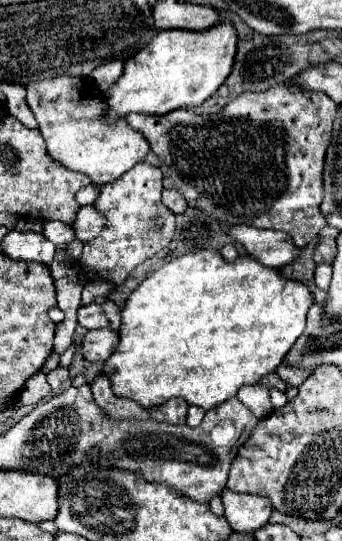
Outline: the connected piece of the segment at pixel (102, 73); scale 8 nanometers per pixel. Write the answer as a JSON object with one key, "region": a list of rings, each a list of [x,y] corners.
{"region":[[[116,60],[116,62],[108,62],[108,64],[102,64],[102,66],[94,68],[90,78],[96,82],[96,86],[102,92],[106,92],[122,76],[122,70],[124,70],[124,62]]]}

